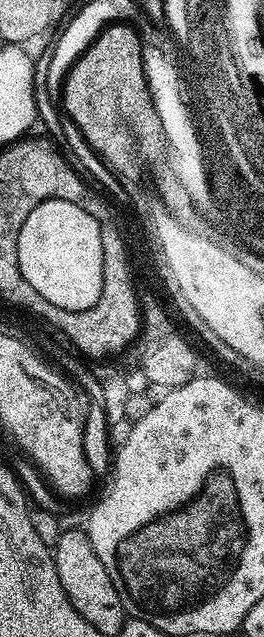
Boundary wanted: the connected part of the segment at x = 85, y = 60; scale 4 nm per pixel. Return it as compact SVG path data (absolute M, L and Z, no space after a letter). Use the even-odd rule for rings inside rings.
M116 22L104 28L65 75L65 112L94 153L101 149L101 142L117 142L115 138L129 138L132 133L149 134L151 99L142 56L143 41L125 23Z

